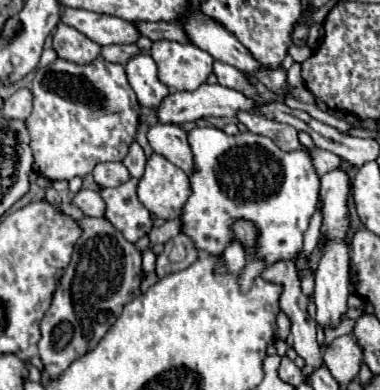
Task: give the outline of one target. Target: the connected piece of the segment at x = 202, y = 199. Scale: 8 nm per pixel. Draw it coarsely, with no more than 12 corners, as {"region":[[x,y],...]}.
{"region":[[194,127],[182,233],[216,257],[252,221],[240,291],[294,261],[316,213],[308,147]]}

